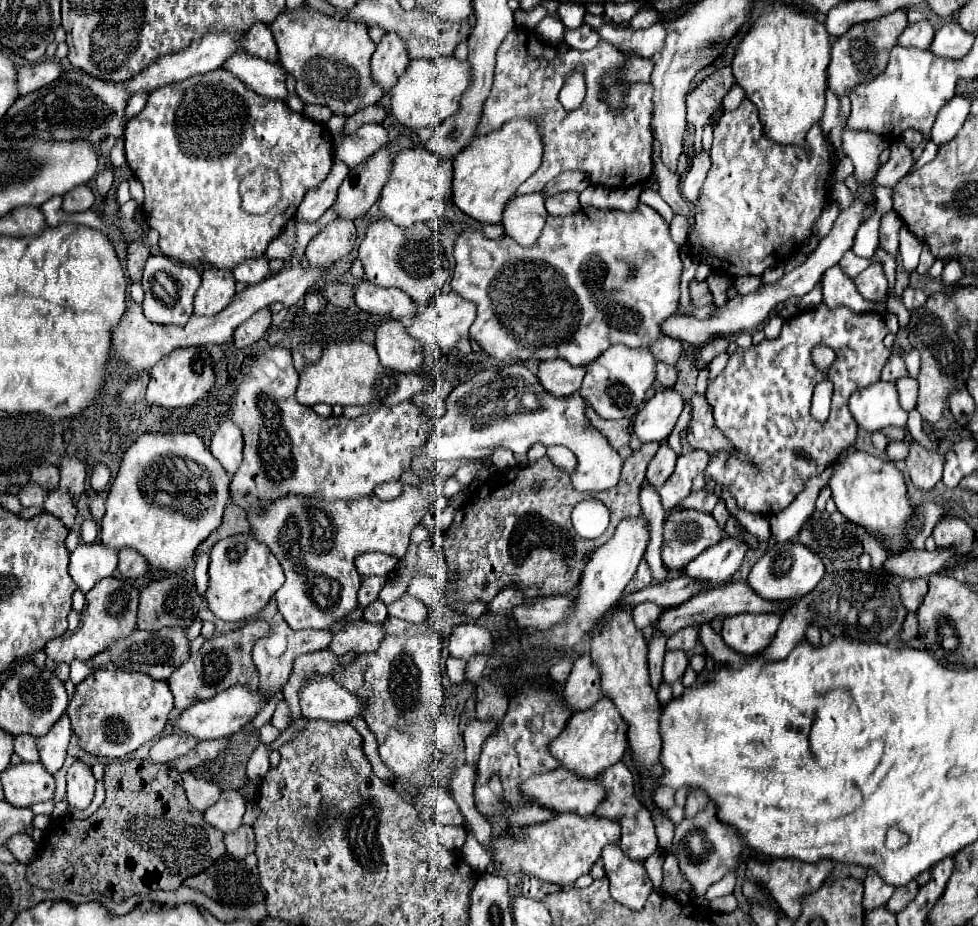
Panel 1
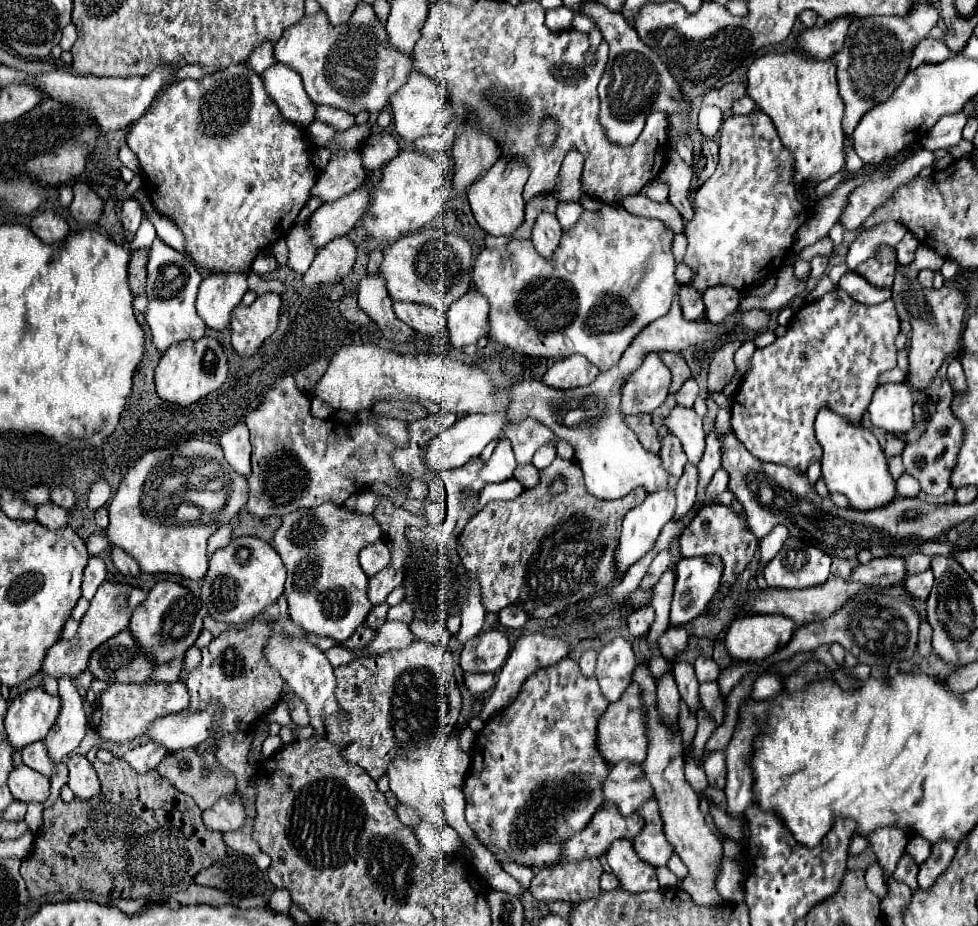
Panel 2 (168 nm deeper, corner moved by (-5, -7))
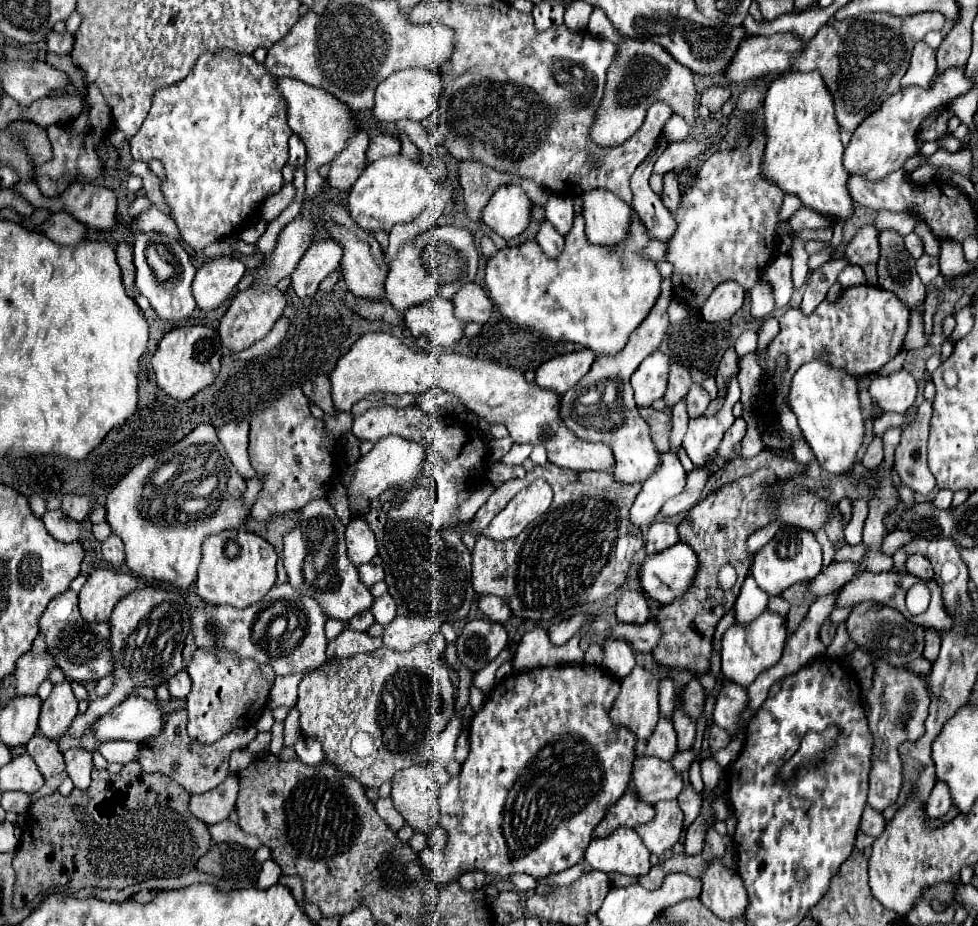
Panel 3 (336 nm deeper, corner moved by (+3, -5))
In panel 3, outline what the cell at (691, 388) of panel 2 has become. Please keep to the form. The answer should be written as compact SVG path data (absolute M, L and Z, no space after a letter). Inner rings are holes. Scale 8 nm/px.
M691 385L691 389L687 391L687 397L685 397L685 403L687 403L689 417L701 417L709 405L709 395L701 385Z

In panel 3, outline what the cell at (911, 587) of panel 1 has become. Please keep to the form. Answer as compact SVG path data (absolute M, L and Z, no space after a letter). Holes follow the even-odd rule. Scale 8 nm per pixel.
M911 555L905 563L905 569L909 575L915 575L919 579L925 579L929 581L933 577L933 569L931 569L931 563L923 557L923 555Z

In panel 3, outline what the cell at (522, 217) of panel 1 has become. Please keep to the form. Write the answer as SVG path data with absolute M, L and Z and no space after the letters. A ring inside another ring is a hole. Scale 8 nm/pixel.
M547 221L541 223L541 229L537 231L535 241L537 241L539 247L543 249L543 253L545 253L547 257L551 257L551 259L557 257L557 255L563 251L563 245L565 245L563 235L559 235L559 233L555 231L555 227L553 227L551 223L547 223Z

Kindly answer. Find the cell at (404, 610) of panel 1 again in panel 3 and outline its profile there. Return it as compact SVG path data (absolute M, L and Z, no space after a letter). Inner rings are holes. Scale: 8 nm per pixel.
M391 595L379 597L379 599L373 603L371 611L373 611L373 615L375 615L375 621L385 627L385 625L391 623L393 617L395 617L395 601L393 601L393 597L391 597Z

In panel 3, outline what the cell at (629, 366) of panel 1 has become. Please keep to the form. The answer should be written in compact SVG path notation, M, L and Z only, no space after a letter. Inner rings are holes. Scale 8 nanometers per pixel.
M655 351L631 375L631 387L635 391L635 403L639 407L649 407L653 401L665 395L669 363L671 359L665 353Z

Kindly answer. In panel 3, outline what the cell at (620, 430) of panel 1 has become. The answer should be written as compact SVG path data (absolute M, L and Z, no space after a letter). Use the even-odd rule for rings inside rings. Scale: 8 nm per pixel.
M653 407L639 409L639 415L651 427L651 441L657 453L665 453L669 449L669 431L671 431L671 411L657 411Z

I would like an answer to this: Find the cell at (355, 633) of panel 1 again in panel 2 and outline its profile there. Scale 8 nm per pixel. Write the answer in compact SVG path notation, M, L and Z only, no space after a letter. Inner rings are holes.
M387 621L377 629L377 637L367 645L367 655L381 655L393 649L405 649L415 641L409 625L403 621Z

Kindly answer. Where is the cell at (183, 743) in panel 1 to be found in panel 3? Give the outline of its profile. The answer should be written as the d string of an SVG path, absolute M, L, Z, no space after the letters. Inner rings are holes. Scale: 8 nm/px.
M107 741L97 749L109 763L127 765L139 759L139 743L133 741Z

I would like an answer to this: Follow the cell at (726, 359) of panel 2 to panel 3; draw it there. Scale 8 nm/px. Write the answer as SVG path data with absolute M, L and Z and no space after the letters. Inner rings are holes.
M729 347L717 367L717 373L715 373L715 381L717 381L717 389L719 389L719 397L723 399L725 397L725 391L727 391L727 383L731 379L731 375L737 371L737 353L735 353L735 347Z

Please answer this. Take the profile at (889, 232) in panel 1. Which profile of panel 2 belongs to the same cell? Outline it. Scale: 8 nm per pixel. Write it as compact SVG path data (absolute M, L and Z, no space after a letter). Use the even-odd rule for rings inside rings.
M907 233L895 247L897 251L897 259L901 265L909 265L915 261L915 251L919 247L919 241L913 237L913 233Z

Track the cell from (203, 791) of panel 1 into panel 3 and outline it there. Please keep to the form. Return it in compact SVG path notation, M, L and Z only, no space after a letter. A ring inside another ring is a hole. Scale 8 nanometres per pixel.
M185 711L171 713L167 715L165 721L167 721L165 729L157 739L147 739L141 743L139 763L145 773L163 773L165 777L171 777L189 795L207 793L215 789L215 785L223 783L229 775L229 755L235 749L247 747L257 735L255 727L247 727L247 729L239 729L239 735L237 731L233 731L233 733L227 733L227 737L221 737L219 741L205 745L205 743L191 741L191 737L187 735L187 713Z

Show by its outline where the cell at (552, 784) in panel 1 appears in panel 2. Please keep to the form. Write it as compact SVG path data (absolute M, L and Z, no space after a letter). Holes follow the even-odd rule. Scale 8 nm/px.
M617 763L603 783L605 803L617 805L623 815L633 815L645 801L651 801L655 791L645 779L641 763Z

